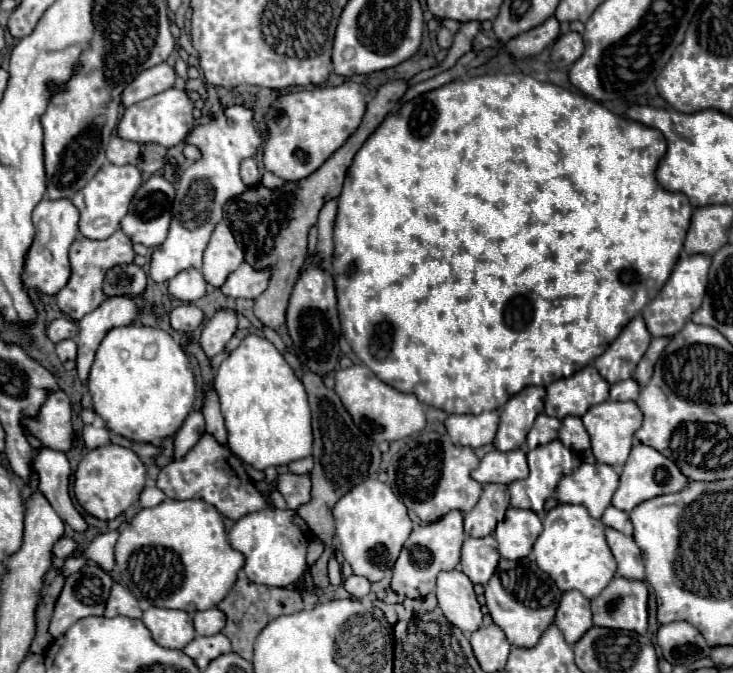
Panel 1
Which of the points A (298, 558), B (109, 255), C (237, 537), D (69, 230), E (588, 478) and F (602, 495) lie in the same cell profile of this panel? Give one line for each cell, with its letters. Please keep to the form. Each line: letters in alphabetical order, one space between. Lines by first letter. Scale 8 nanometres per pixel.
A C
B
D
E F

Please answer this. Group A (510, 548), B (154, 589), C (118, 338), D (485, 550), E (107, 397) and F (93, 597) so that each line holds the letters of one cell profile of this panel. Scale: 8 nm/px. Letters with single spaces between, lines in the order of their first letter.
A
B
C E
D
F

